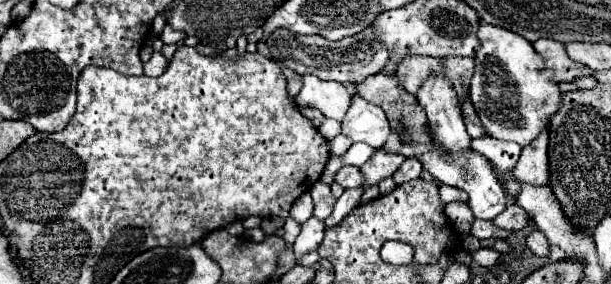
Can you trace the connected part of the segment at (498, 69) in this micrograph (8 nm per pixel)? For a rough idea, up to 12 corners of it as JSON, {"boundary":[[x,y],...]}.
{"boundary":[[485,23],[469,93],[527,147],[563,91],[527,39]]}

